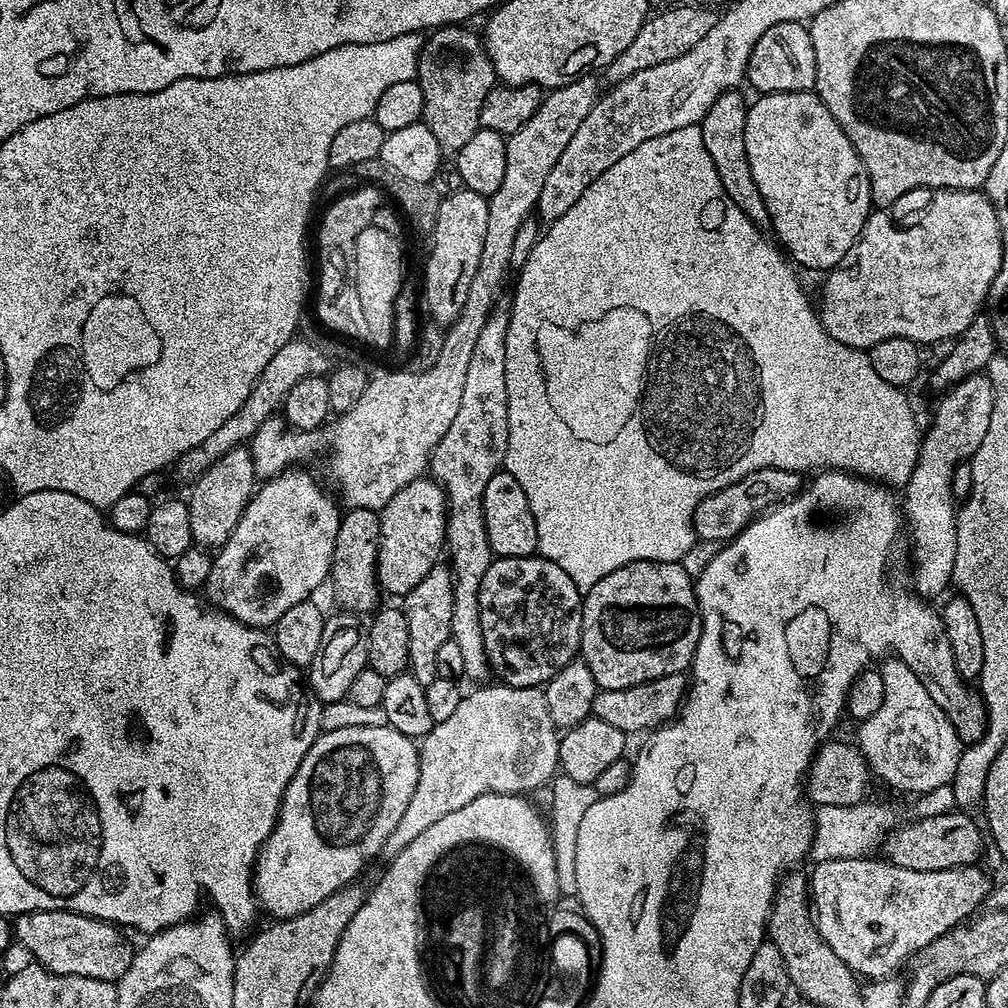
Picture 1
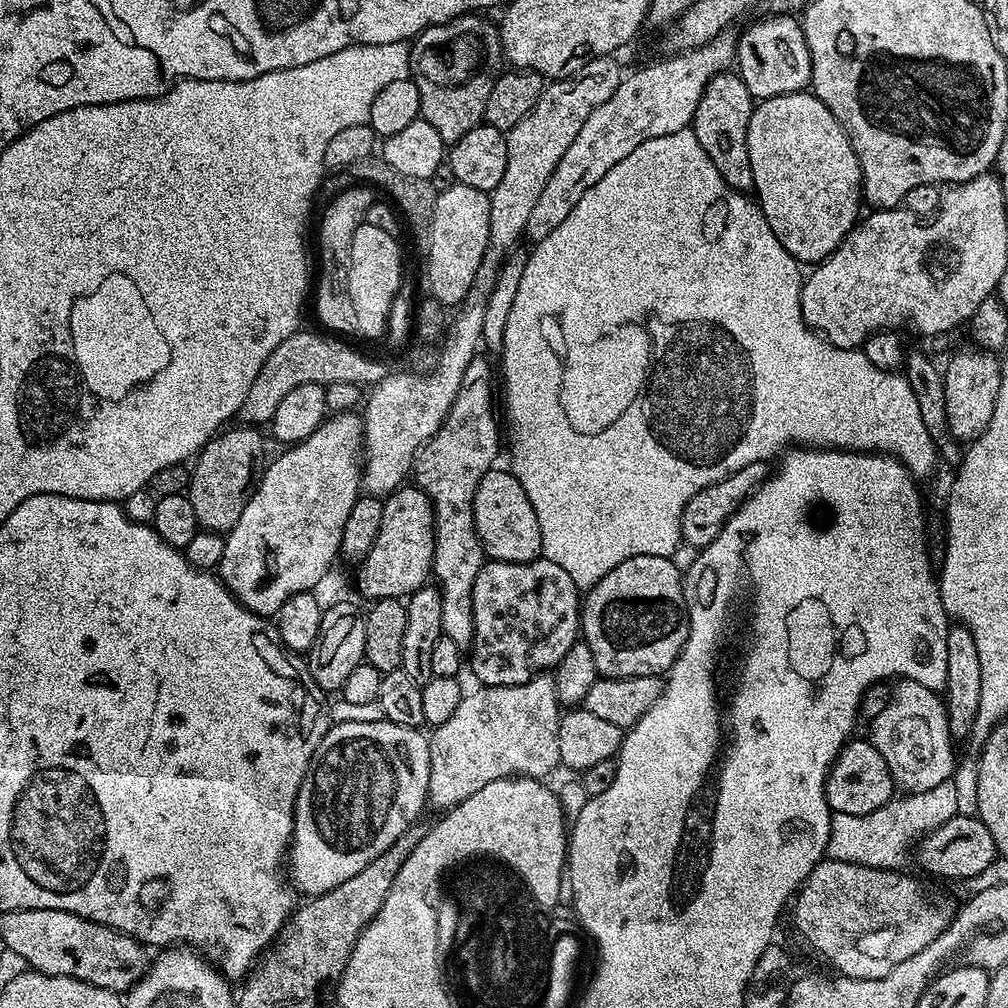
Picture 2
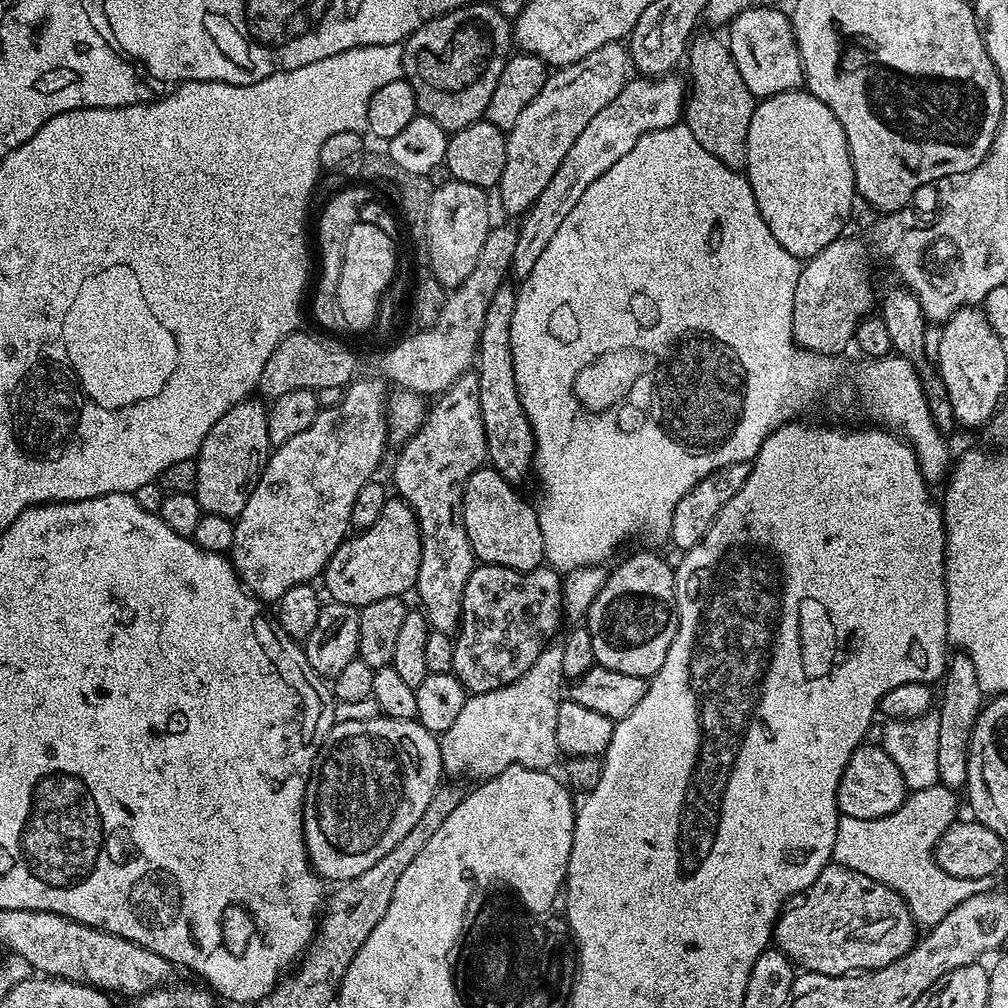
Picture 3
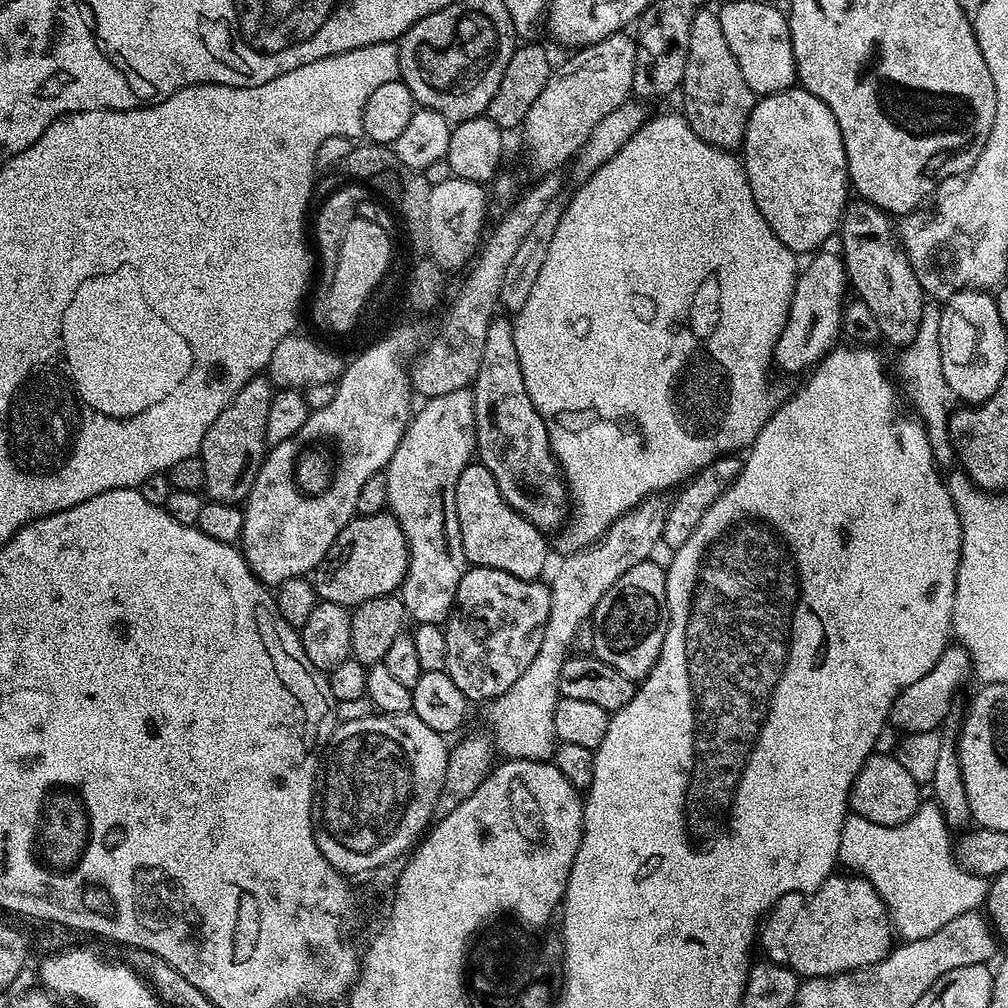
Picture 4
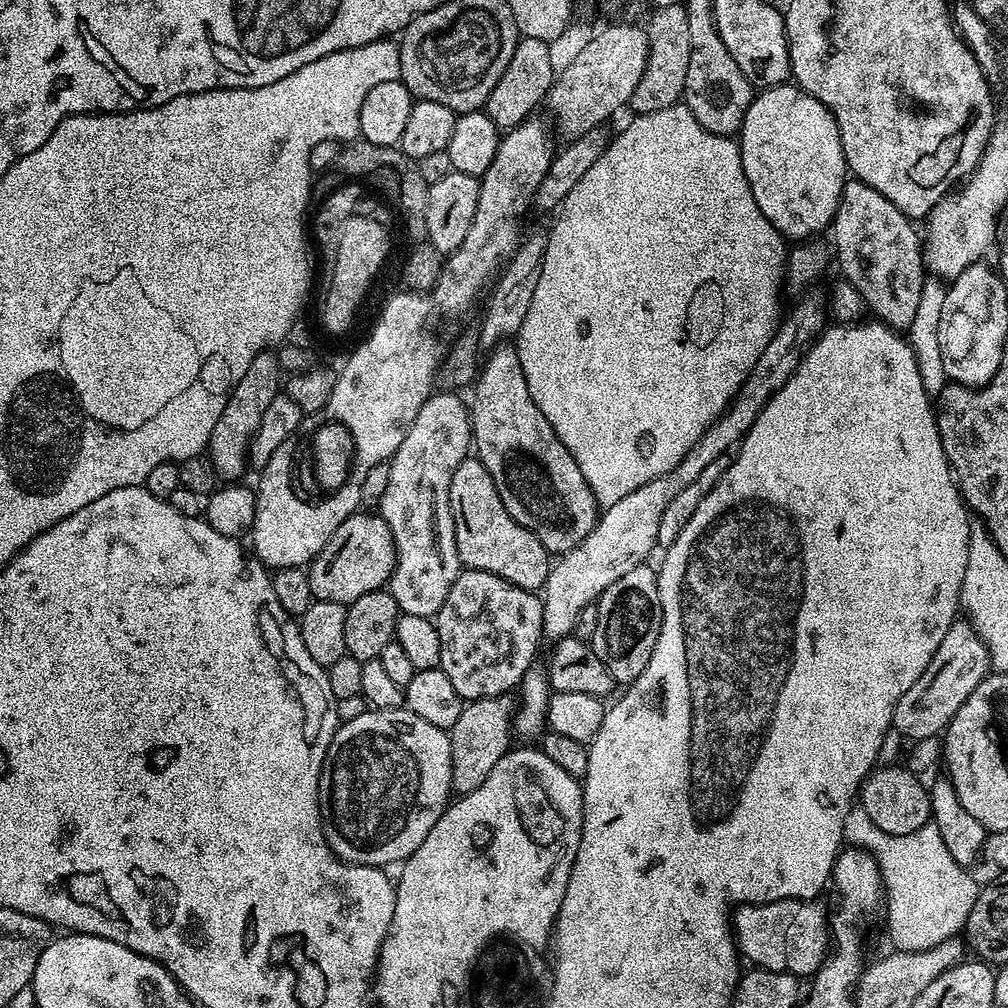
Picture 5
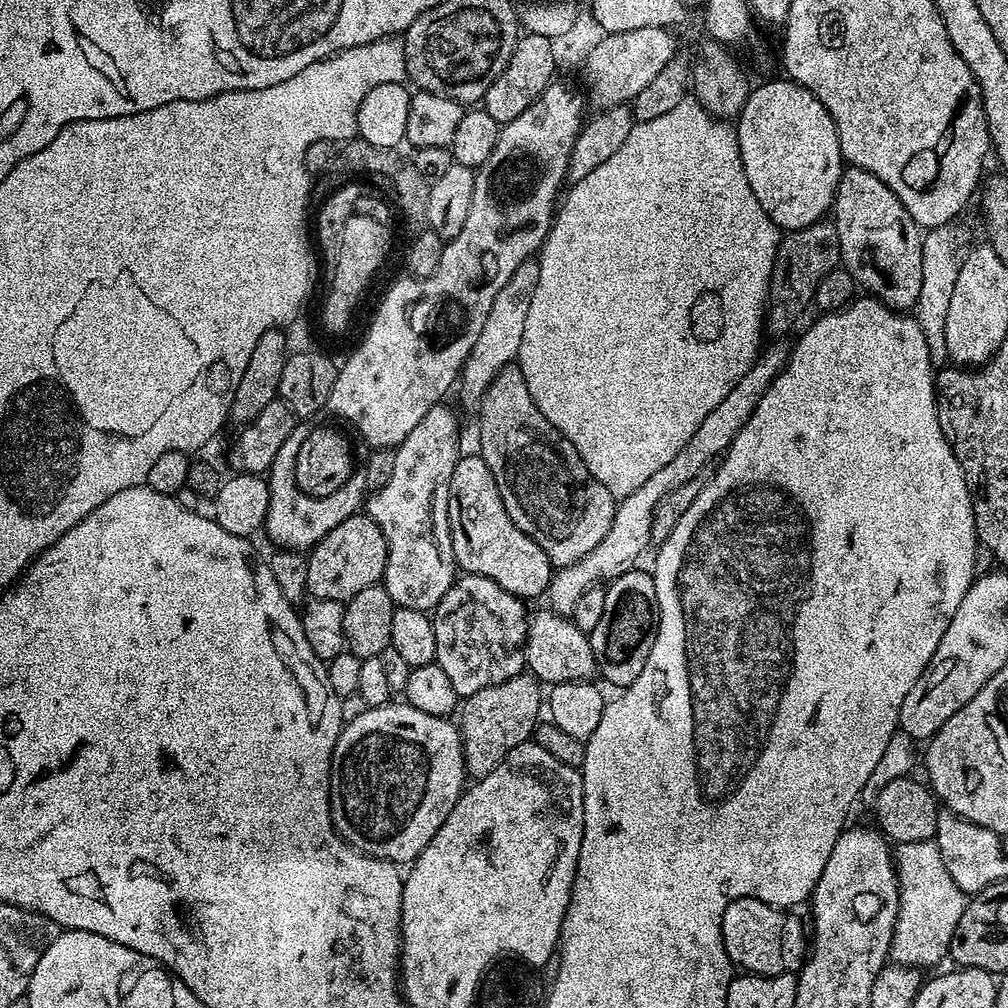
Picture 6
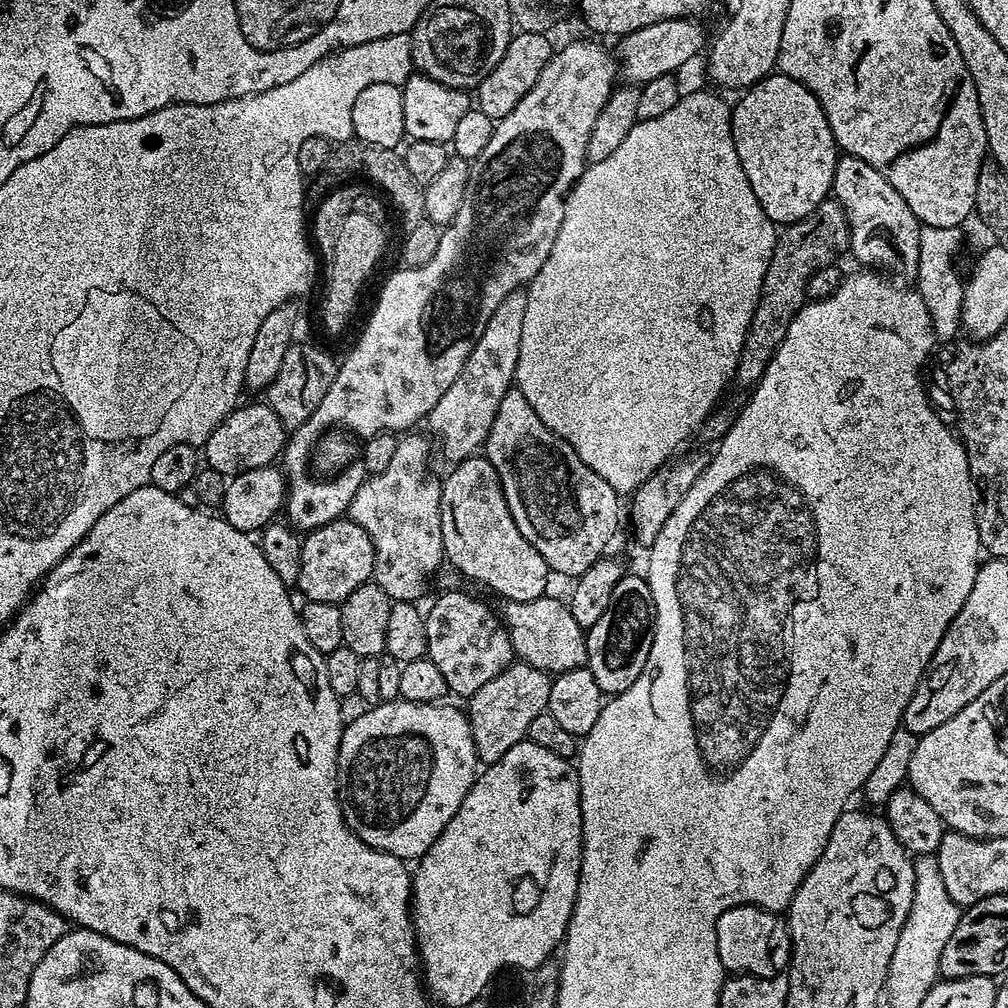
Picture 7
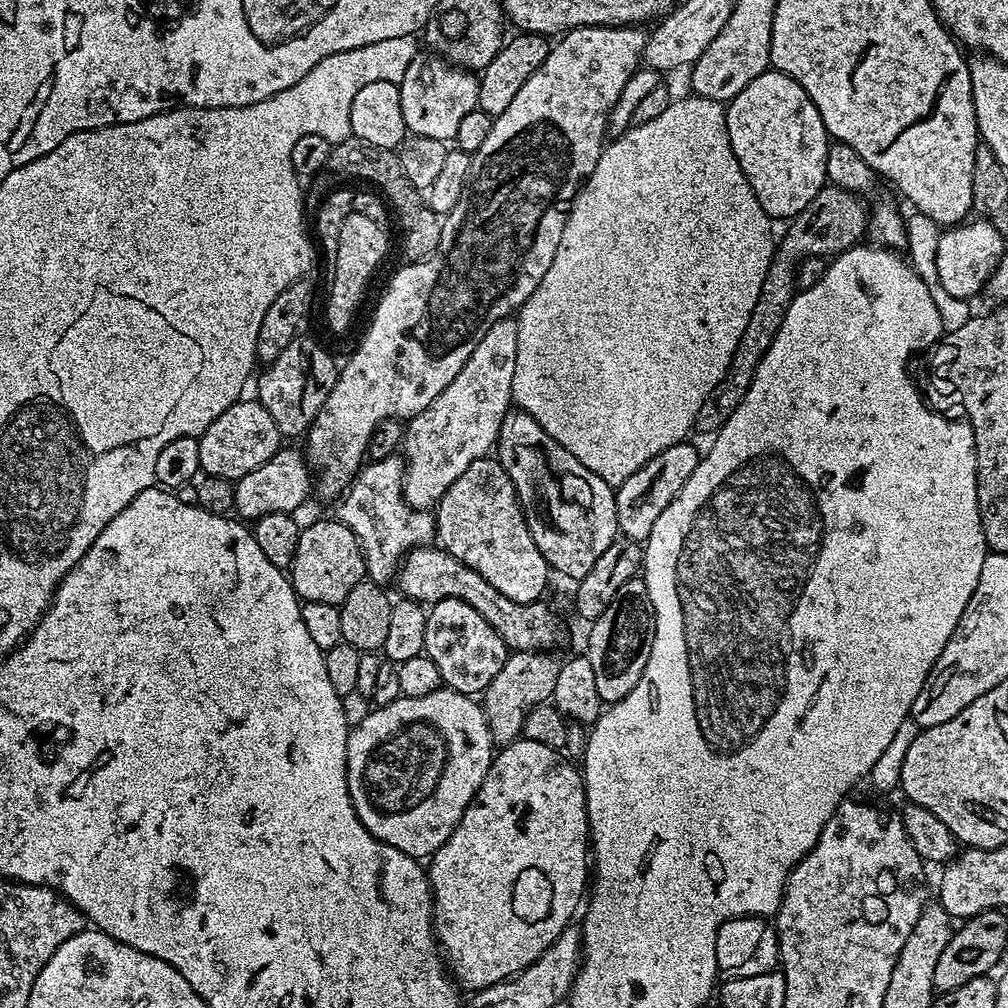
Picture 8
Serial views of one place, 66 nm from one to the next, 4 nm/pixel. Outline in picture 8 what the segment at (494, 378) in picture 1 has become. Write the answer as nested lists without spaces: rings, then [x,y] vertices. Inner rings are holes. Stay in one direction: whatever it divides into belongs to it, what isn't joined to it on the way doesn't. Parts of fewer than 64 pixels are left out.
[[[396,454],[365,463],[335,505],[335,519],[346,525],[360,544],[367,579],[381,586],[388,586],[391,580],[393,583],[404,557],[412,549],[431,545],[436,540],[435,515],[422,508],[412,508],[406,502],[403,475],[404,462]]]

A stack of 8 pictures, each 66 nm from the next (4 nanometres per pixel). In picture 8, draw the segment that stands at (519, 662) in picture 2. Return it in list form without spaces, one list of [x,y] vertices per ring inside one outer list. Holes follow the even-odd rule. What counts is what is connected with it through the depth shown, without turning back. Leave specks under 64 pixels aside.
[[[454,598],[431,605],[427,614],[423,655],[428,656],[434,666],[438,666],[443,687],[453,688],[455,692],[470,697],[483,694],[510,655],[510,650],[494,626],[490,626],[490,622],[486,622],[486,618],[482,618],[474,606]]]

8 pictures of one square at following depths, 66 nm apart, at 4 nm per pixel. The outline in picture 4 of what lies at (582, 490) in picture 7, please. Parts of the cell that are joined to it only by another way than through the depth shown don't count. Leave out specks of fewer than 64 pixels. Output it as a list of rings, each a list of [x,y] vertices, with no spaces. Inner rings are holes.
[[[497,315],[490,322],[490,330],[486,330],[482,366],[478,366],[478,378],[472,383],[470,391],[474,402],[479,463],[484,464],[486,470],[494,474],[498,490],[502,490],[502,496],[506,498],[506,502],[510,502],[514,510],[518,510],[518,514],[522,514],[541,532],[555,533],[569,515],[570,493],[564,473],[560,471],[560,463],[552,453],[550,438],[546,434],[546,422],[542,422],[542,414],[538,414],[534,402],[530,402],[530,394],[526,394],[526,378],[522,378],[522,362],[518,362],[518,346],[514,346],[512,320],[507,315]]]

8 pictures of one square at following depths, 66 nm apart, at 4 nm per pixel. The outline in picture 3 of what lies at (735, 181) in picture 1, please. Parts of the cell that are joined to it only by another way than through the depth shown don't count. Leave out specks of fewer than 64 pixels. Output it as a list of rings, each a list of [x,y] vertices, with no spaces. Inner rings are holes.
[[[700,30],[693,35],[686,53],[687,64],[690,87],[686,92],[683,123],[688,125],[690,134],[698,138],[698,143],[718,158],[718,162],[743,169],[748,163],[750,118],[756,109],[757,97],[746,90],[746,82],[742,82],[742,74],[738,74],[738,66],[734,66],[727,43],[712,32]]]

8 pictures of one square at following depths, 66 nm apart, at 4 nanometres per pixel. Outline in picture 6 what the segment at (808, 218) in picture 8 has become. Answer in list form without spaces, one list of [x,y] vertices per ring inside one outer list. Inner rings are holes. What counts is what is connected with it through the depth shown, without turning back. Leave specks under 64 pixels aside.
[[[825,218],[805,228],[788,232],[781,239],[774,270],[770,270],[770,286],[768,287],[768,303],[764,306],[764,327],[772,338],[784,338],[784,335],[800,320],[800,315],[807,310],[816,299],[816,287],[830,270],[841,263],[838,246],[838,230],[831,219]]]

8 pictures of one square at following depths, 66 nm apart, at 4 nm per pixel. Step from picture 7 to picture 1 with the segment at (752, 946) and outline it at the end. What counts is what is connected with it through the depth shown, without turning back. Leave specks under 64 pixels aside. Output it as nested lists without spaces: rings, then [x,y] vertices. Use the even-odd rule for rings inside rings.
[[[859,856],[858,858],[838,858],[837,860],[821,860],[815,865],[816,869],[810,872],[810,903],[816,921],[816,928],[820,932],[820,936],[826,942],[826,946],[830,946],[830,950],[834,950],[834,954],[838,954],[838,958],[842,958],[842,962],[846,962],[846,966],[850,966],[850,970],[855,972],[857,977],[865,978],[888,978],[893,975],[892,972],[899,966],[903,960],[911,961],[926,946],[930,946],[930,942],[934,942],[942,934],[946,934],[951,928],[957,924],[965,923],[977,911],[975,910],[979,904],[983,905],[988,899],[990,891],[990,883],[988,884],[988,876],[980,869],[980,866],[969,866],[967,868],[951,868],[950,870],[906,870],[902,866],[894,866],[891,860],[887,858],[869,858],[867,856]]]

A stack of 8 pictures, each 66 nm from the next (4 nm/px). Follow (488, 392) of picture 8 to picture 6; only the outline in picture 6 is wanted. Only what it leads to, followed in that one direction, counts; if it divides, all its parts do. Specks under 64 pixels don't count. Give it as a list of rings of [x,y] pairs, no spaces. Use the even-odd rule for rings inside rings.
[[[535,259],[525,260],[522,266],[518,266],[518,270],[514,270],[514,275],[507,280],[506,286],[498,290],[494,306],[490,306],[490,314],[486,314],[486,326],[482,326],[482,334],[478,334],[478,342],[474,342],[464,363],[464,370],[458,377],[458,392],[460,388],[466,403],[479,405],[498,370],[519,357],[522,334],[526,330],[526,314],[530,311],[530,302],[534,298],[534,286],[538,286],[539,269],[540,265]]]

